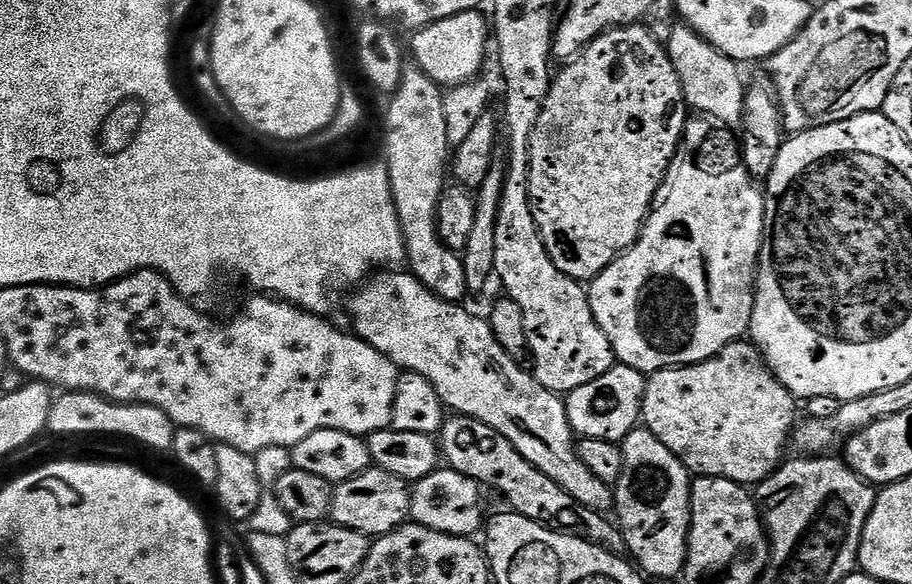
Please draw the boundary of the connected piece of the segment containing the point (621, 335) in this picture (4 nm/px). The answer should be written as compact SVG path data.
M692 118L685 123L682 151L679 153L674 175L671 177L672 185L670 185L671 180L667 185L668 193L666 193L666 188L662 199L649 212L648 218L644 222L644 229L641 230L634 246L630 246L617 260L610 262L610 266L606 266L606 270L602 270L602 274L598 274L587 289L590 310L594 314L598 326L606 334L617 361L639 372L651 374L667 368L701 364L711 356L718 356L727 344L735 344L737 340L745 339L749 335L752 326L752 311L756 301L756 278L760 266L760 251L764 245L764 219L766 218L764 197L766 192L761 185L760 188L756 185L759 183L752 177L750 170L746 170L746 166L742 162L741 141L738 139L737 133L735 136L732 132L735 131L731 127L717 124L711 118Z

